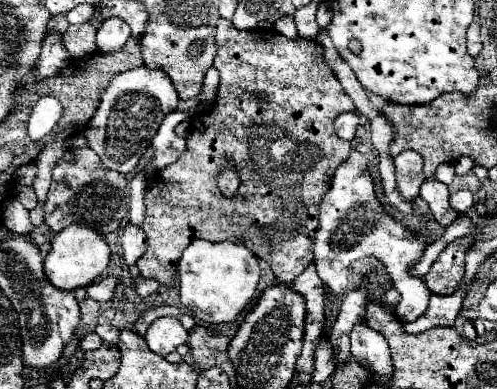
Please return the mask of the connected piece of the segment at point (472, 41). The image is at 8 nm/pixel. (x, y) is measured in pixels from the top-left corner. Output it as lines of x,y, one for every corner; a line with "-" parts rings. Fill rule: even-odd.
473,21
467,29
467,53
475,57
481,51
481,39
479,39
479,23

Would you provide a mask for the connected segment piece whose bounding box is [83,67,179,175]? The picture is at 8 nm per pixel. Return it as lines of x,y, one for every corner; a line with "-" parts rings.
137,67
123,71
109,83
105,93
101,95
99,109
89,119
89,129
83,131
83,137
87,139
89,147
99,153
107,169
115,169
123,175
133,173
141,157
129,157
129,151
145,151
155,137
163,117
175,111
177,103
177,91
161,69
157,71
149,67

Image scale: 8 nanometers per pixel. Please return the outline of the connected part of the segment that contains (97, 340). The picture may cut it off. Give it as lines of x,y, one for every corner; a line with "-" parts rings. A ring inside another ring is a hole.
93,331
93,333
85,333
79,345
81,345
83,351
95,351
95,349
99,349
103,345
103,339

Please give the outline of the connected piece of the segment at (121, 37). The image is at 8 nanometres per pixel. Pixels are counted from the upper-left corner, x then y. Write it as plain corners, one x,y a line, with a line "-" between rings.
111,17
101,25
101,29
97,33
97,49
101,53
119,51
129,37
131,37
129,25
119,17

